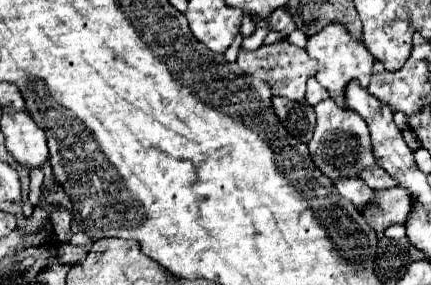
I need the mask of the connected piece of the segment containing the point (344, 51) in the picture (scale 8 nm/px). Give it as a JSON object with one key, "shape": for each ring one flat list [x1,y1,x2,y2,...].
{"shape":[[329,24,325,26,319,34,311,36,307,40,307,52,311,58,315,58,319,62,319,70,315,74,315,78,329,90,329,96,341,106,341,108,349,108,345,104,345,88,351,80,357,80,363,88,369,86,369,78,371,78,371,68,373,68,373,56,369,54,369,50,363,46,363,42,357,42,343,24]]}

